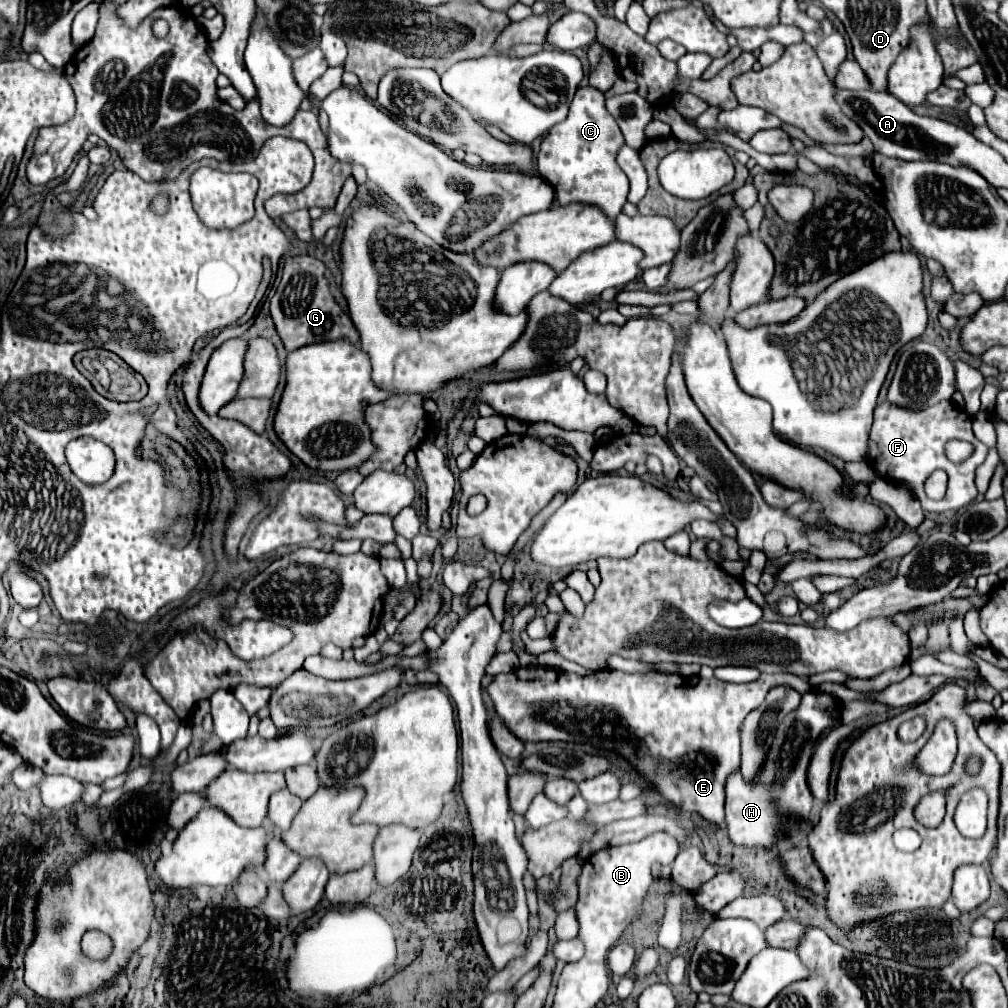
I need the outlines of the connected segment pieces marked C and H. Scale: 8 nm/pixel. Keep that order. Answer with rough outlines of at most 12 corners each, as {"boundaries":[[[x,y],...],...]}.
{"boundaries":[[[580,86],[542,138],[538,172],[562,206],[616,218],[628,178],[604,94]],[[808,692],[778,726],[766,766],[726,782],[734,844],[770,848],[780,812],[806,818],[806,768],[840,700]]]}

